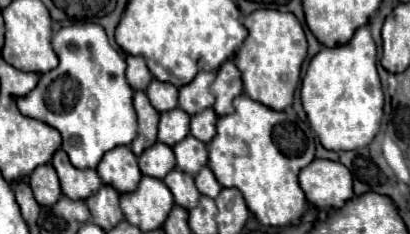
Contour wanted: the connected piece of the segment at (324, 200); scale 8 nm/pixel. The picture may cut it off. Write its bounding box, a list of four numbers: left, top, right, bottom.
[299,159,353,211]

